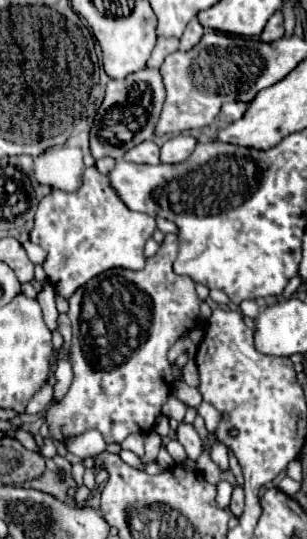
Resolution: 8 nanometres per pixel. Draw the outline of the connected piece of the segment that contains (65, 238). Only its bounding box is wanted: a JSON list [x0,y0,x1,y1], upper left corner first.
[29,167,155,299]

